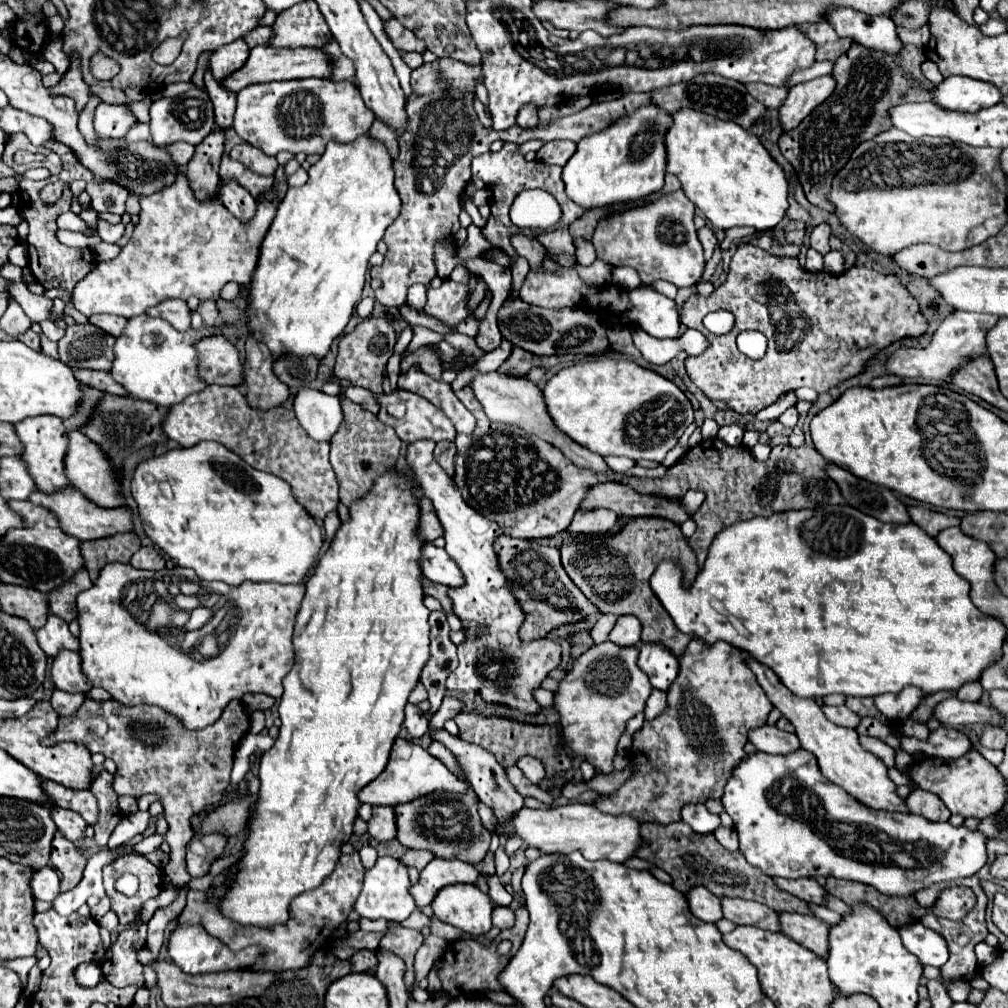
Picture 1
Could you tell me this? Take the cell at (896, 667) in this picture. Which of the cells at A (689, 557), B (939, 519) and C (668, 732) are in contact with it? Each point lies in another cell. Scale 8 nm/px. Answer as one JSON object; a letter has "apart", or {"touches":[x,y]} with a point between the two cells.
{"A":{"touches":[684,584]},"B":{"touches":[924,530]},"C":{"touches":[718,641]}}

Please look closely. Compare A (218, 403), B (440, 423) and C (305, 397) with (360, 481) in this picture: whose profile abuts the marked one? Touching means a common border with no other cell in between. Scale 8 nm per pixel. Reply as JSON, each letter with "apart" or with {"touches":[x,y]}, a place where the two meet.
{"A":{"touches":[333,471]},"B":{"touches":[390,426]},"C":{"touches":[342,417]}}

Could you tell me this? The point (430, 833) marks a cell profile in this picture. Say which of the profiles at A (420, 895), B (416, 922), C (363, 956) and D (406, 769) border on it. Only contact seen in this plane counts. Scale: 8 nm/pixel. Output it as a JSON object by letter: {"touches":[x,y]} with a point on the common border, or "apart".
{"A":{"touches":[456,860]},"B":"apart","C":"apart","D":{"touches":[431,793]}}

